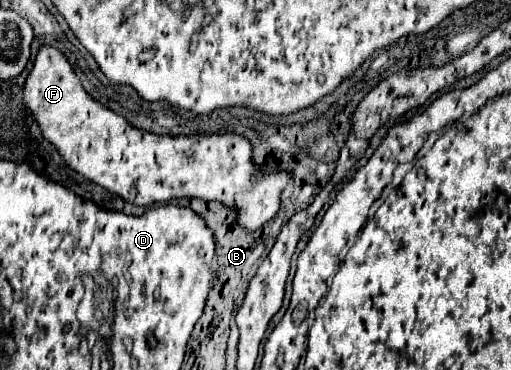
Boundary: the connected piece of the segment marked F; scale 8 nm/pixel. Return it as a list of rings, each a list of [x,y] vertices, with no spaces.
[[[42,47],[34,67],[24,85],[26,107],[36,117],[44,137],[54,143],[66,163],[94,181],[96,185],[120,195],[124,201],[134,205],[154,205],[164,203],[174,197],[200,197],[204,201],[222,201],[238,209],[238,225],[248,231],[258,231],[272,219],[280,209],[280,195],[292,181],[290,173],[274,173],[258,177],[252,163],[252,147],[244,135],[238,133],[212,133],[212,135],[154,135],[150,131],[130,125],[122,115],[94,101],[80,85],[76,73],[72,71],[68,59],[54,47]]]

